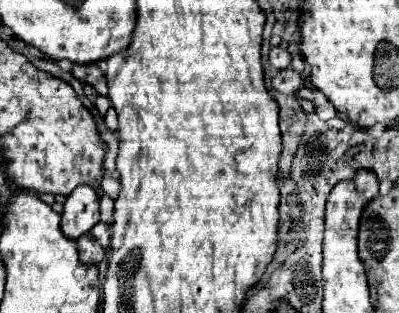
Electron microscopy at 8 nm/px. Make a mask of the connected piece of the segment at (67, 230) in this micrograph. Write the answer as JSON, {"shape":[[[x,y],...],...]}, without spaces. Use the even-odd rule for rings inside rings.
{"shape":[[[80,185],[72,191],[64,203],[62,213],[62,233],[68,239],[82,237],[100,221],[100,199],[98,193],[88,187]]]}

